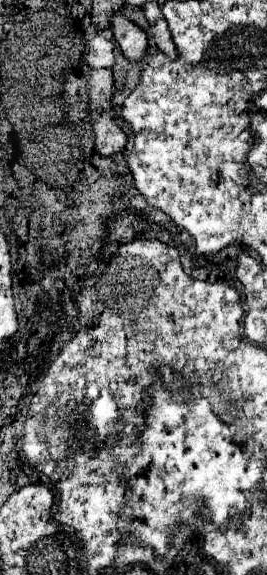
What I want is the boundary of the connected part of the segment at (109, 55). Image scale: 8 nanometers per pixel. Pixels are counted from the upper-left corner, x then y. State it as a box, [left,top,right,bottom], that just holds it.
[87,35,115,67]

